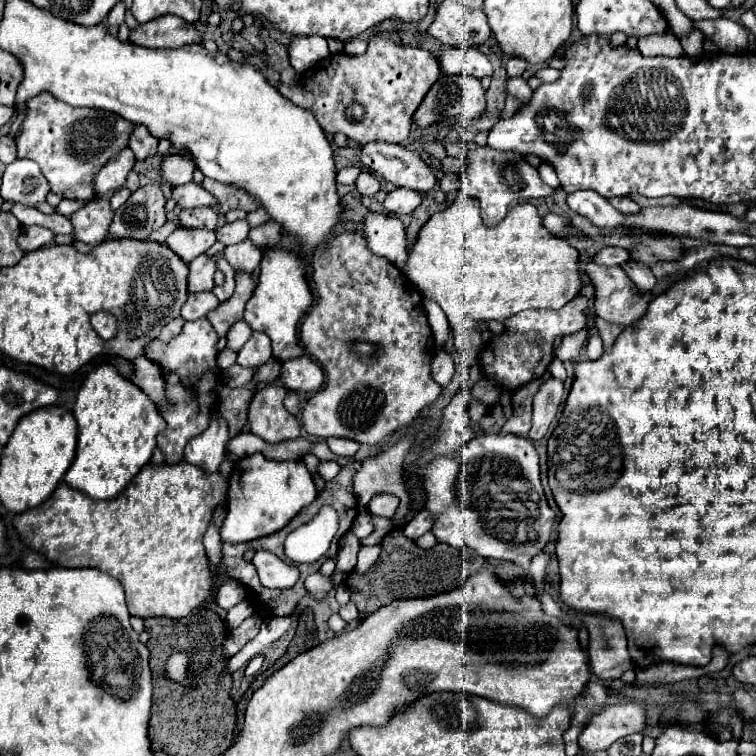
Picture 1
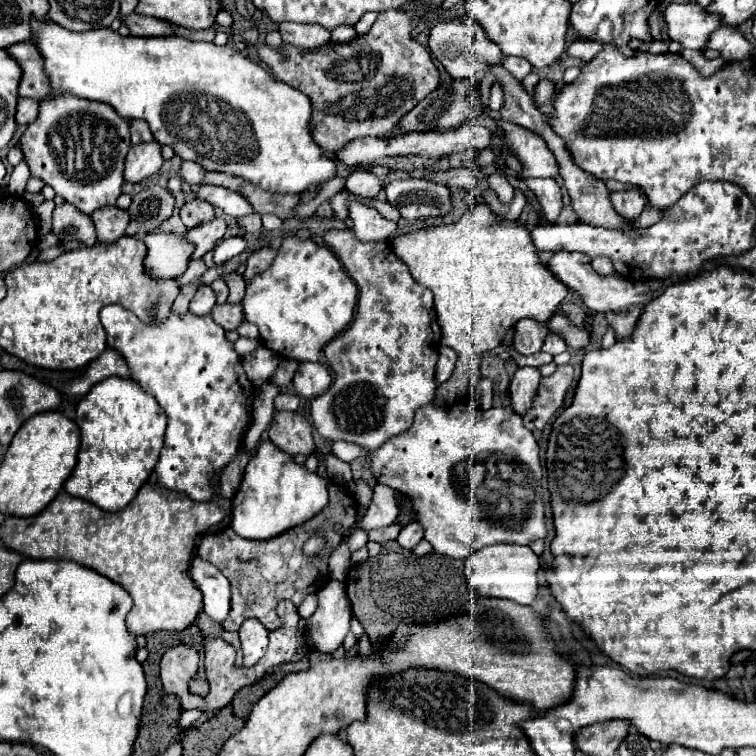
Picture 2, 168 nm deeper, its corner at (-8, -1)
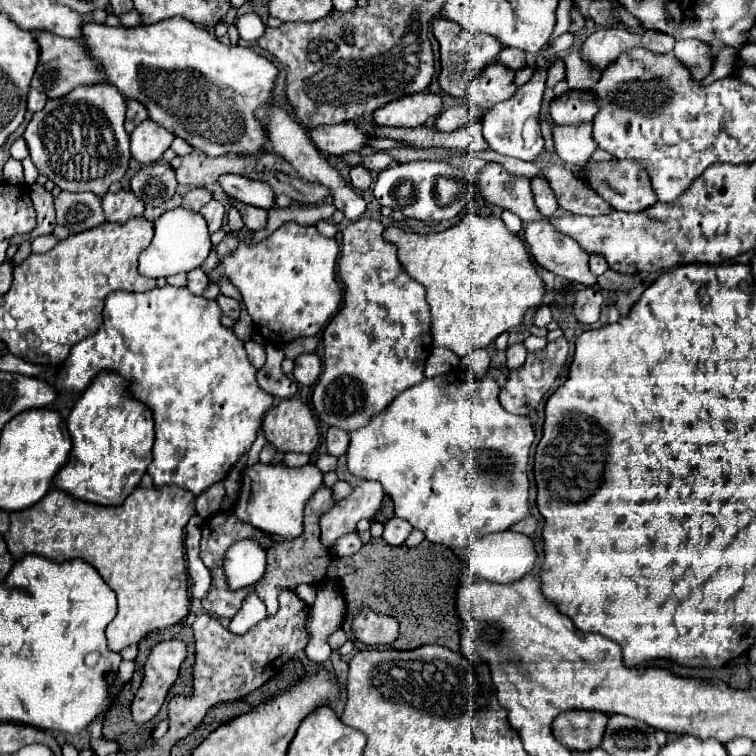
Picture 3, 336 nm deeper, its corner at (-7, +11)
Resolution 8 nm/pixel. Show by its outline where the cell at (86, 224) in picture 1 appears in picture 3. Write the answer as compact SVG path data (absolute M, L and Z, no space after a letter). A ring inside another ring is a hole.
M121 190L117 194L107 192L103 196L103 212L109 222L127 222L131 216L141 216L143 210L143 202L133 196L131 190Z

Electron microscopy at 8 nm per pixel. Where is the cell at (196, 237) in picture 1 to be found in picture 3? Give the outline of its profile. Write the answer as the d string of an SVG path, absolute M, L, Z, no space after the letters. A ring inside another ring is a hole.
M211 200L211 202L205 204L199 212L201 212L201 216L207 220L207 224L209 224L209 232L211 232L211 234L217 232L217 230L221 228L223 218L225 218L225 206L223 206L221 202Z

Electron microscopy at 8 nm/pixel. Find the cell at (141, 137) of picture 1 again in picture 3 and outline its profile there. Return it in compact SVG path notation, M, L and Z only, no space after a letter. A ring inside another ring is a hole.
M127 100L127 118L125 118L125 130L127 132L133 132L133 128L147 118L149 118L149 114L143 108L143 104L139 104L137 100Z

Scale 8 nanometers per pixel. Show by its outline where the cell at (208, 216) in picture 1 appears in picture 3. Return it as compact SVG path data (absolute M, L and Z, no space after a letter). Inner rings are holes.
M193 188L189 190L185 196L183 196L183 208L189 208L189 210L201 210L209 200L211 200L211 192L205 190L205 188Z

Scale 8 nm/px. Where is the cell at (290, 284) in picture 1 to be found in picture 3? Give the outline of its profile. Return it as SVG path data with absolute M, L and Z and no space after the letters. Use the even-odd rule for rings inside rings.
M287 222L281 228L277 228L269 238L257 244L251 242L251 234L243 236L237 248L231 254L227 254L219 262L219 266L209 274L209 282L219 282L221 276L229 278L231 284L241 292L257 334L261 334L269 344L279 346L301 336L315 336L339 310L343 290L337 282L337 256L339 246L333 238L321 236L315 226L299 226L295 222Z

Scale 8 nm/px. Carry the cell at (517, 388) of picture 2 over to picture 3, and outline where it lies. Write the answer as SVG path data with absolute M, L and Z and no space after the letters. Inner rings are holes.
M513 344L507 348L507 368L509 370L517 370L519 366L523 366L523 360L527 356L527 350L523 344Z

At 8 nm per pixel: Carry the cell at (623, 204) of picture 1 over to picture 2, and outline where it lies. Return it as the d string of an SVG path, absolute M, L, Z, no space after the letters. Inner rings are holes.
M626 190L626 192L612 192L610 200L614 204L614 208L618 210L620 216L624 216L626 220L636 220L640 216L640 212L646 206L644 194L638 190Z

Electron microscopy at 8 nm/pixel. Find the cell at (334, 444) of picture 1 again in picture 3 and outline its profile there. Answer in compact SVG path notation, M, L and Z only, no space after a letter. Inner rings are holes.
M329 428L325 434L325 444L331 456L343 456L349 446L349 436L341 428Z

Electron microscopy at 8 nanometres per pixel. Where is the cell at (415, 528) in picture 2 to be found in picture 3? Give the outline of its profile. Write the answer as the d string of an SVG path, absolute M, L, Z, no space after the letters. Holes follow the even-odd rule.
M391 518L387 524L385 524L385 530L383 530L383 540L385 544L389 546L401 546L405 542L405 538L411 534L411 524L407 520L399 520L399 518Z

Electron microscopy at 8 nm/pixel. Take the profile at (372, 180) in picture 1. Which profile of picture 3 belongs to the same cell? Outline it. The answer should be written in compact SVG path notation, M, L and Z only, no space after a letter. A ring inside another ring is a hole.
M353 166L349 178L351 178L351 186L355 190L367 190L373 184L371 172L367 168L363 168L363 166Z

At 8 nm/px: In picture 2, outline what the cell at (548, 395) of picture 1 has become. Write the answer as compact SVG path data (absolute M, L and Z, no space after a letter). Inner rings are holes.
M558 366L556 372L540 380L532 408L522 416L528 430L544 430L544 426L554 418L554 414L564 406L564 396L572 384L572 366Z

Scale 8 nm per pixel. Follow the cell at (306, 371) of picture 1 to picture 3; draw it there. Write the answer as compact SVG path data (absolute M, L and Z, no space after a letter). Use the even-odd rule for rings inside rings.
M301 354L295 358L293 376L303 386L313 386L321 374L321 360L317 354Z

